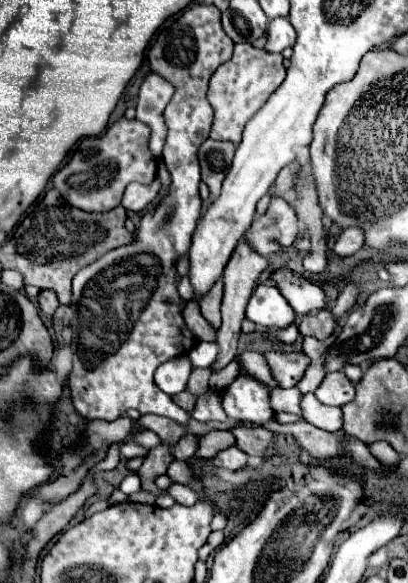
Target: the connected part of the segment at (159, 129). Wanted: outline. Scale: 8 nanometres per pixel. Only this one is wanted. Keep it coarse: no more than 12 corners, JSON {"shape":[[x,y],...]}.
{"shape":[[146,75],[136,117],[150,125],[150,151],[162,159],[164,107],[174,87]]}

